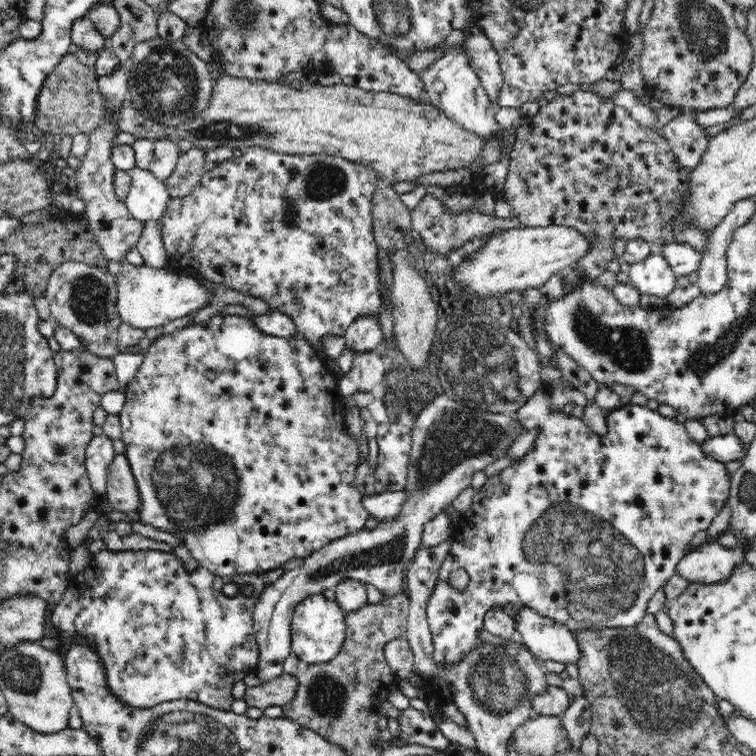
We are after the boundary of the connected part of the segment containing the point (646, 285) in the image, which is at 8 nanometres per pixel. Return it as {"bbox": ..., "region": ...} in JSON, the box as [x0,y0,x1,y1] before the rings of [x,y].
{"bbox":[629,253,677,299],"region":[[[650,253],[642,262],[630,265],[629,277],[642,295],[664,299],[677,288],[676,273],[662,253]]]}

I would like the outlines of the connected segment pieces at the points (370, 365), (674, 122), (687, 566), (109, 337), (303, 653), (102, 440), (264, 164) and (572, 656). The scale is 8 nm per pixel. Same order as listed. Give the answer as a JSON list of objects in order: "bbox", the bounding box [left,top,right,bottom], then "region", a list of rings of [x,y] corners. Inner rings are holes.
[{"bbox":[337,350,384,395],"region":[[[379,350],[356,353],[351,369],[338,378],[337,389],[343,395],[370,392],[384,378],[384,365]]]},{"bbox":[660,110,711,170],"region":[[[682,110],[662,127],[660,133],[666,137],[677,162],[691,170],[700,163],[708,149],[711,137],[704,130],[706,127],[696,121],[696,110]]]},{"bbox":[676,542,746,583],"region":[[[704,542],[684,553],[676,572],[690,583],[728,582],[731,574],[746,561],[744,555],[742,548],[728,550],[718,542]]]},{"bbox":[45,261,121,359],"region":[[[76,261],[63,262],[51,274],[45,298],[49,303],[50,316],[56,320],[57,324],[71,330],[79,338],[84,349],[99,357],[109,359],[119,353],[118,328],[121,320],[116,310],[117,285],[114,275],[107,271],[106,267],[94,267]]]},{"bbox":[291,594,346,666],"region":[[[323,594],[306,597],[296,606],[291,624],[293,658],[300,662],[301,666],[329,662],[343,650],[346,637],[345,617],[336,600],[326,599]]]},{"bbox":[85,435,117,496],"region":[[[94,435],[85,450],[85,465],[92,490],[96,494],[105,496],[108,466],[112,464],[117,452],[113,447],[113,440],[106,435]]]},{"bbox":[160,147,381,358],"region":[[[249,147],[244,149],[240,158],[218,163],[217,166],[206,172],[200,183],[192,190],[191,194],[182,198],[171,198],[168,201],[168,208],[160,219],[160,230],[162,231],[162,242],[171,260],[175,259],[179,266],[196,270],[200,277],[212,281],[218,285],[230,287],[238,292],[246,293],[252,297],[260,298],[272,308],[286,314],[294,321],[296,330],[311,344],[316,345],[321,358],[329,358],[323,348],[320,339],[326,335],[345,334],[346,329],[360,317],[376,317],[378,319],[381,304],[380,278],[378,271],[379,247],[373,235],[372,197],[380,184],[377,173],[368,166],[358,162],[348,161],[338,156],[327,156],[326,154],[312,155],[288,155],[278,154],[271,149],[262,147]],[[289,171],[296,171],[296,176],[291,176]]]},{"bbox":[517,607,582,665],"region":[[[520,607],[517,614],[518,639],[532,652],[538,664],[544,665],[547,660],[578,664],[582,653],[575,634],[568,627],[528,607]]]}]

